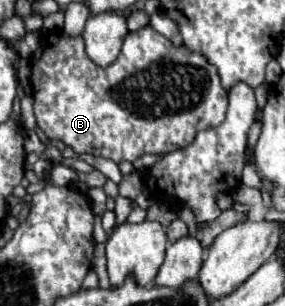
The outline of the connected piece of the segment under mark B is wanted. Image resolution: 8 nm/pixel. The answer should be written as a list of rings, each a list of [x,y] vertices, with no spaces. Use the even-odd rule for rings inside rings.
[[[150,26],[128,34],[120,56],[108,68],[98,68],[86,56],[82,36],[70,38],[62,32],[50,32],[40,40],[38,50],[32,54],[30,68],[38,128],[44,130],[50,140],[62,140],[76,154],[102,156],[114,162],[134,162],[144,154],[162,154],[182,148],[194,140],[198,130],[214,128],[226,118],[228,96],[218,80],[216,68],[206,64],[204,56],[186,52],[186,48],[172,44]]]

